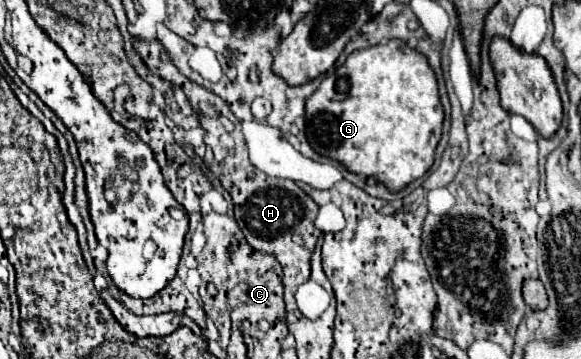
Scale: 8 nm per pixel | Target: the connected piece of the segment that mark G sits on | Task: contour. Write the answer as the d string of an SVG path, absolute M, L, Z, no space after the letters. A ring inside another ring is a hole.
M391 39L383 45L375 45L375 47L369 47L369 49L361 49L361 51L353 51L347 61L337 67L333 73L329 73L319 89L307 99L307 139L311 143L311 147L315 151L319 151L323 157L333 157L337 159L341 165L345 165L349 171L353 173L363 173L367 177L377 177L381 183L387 185L389 191L399 191L403 189L405 185L409 185L411 181L419 179L423 173L429 171L429 167L433 165L433 157L435 157L435 149L437 149L437 143L441 139L441 129L443 129L443 105L439 101L439 89L437 89L437 79L435 79L435 73L427 61L425 55L421 55L419 51L411 49L405 41L401 39Z

